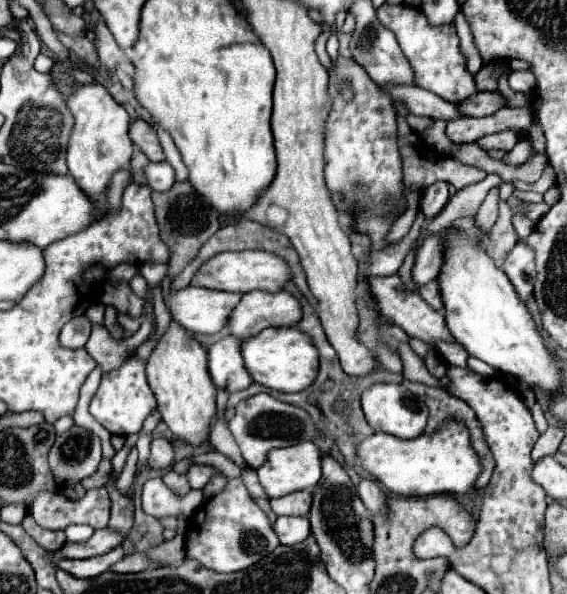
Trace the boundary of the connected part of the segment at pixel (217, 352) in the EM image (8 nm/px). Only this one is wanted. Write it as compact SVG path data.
M223 336L207 348L209 376L217 388L225 388L229 394L245 390L251 384L251 378L243 366L239 344L239 338Z

